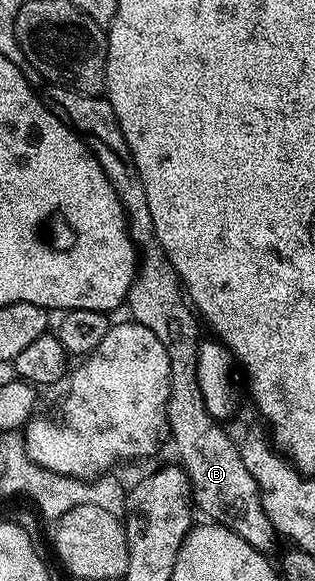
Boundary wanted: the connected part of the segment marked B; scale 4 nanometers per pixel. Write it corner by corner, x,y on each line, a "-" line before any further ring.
45,85
40,88
39,94
42,101
47,105
47,109
51,109
51,113
55,113
55,117
59,117
59,121
63,121
68,125
73,132
75,132
78,137
82,139
83,142
87,145
87,149
92,155
94,155
99,161
99,165
103,169
103,173
107,173
107,181
111,181
111,185
115,189
115,193
119,197
119,201
125,209
125,220
129,222
129,235
133,239
133,244
137,247
139,252
139,262
137,265
137,275
133,278
133,284
129,290
129,297
127,300
127,308
131,314
132,322
143,325
147,329
151,329
151,333
155,333
155,337
159,337
159,341
163,344
163,349
167,353
169,358
169,397
165,401
165,418
167,420
167,435
171,440
173,438
173,443
177,446
177,455
179,458
180,466
185,469
185,476
189,479
189,489
191,492
191,503
198,512
201,511
205,514
205,517
208,517
212,522
219,523
223,527
230,527
235,533
239,533
239,537
243,537
243,541
247,541
253,548
257,551
264,551
266,553
272,552
273,539
275,540
275,532
271,521
267,517
267,513
263,509
263,501
261,500
261,494
259,489
255,485
255,477
251,477
251,473
247,473
247,465
243,465
243,457
241,456
240,446
224,431
222,424
218,420
211,417
211,413
207,413
207,407
203,401
203,389
199,389
199,377
197,376
197,351
201,348
202,338
197,337
197,323
199,327
199,319
195,314
194,308
190,306
187,302
186,296
183,294
183,288
181,286
181,279
175,273
175,269
171,265
171,261
163,253
163,249
159,245
159,241
155,237
153,232
153,222
151,221
151,209
147,205
147,189
143,189
143,177
139,177
139,169
135,165
135,157
131,157
131,145
127,145
127,137
123,137
123,129
119,129
119,121
115,117
115,109
111,109
108,98
99,96
99,95
84,95
79,93
75,89
70,87
58,87
56,85

